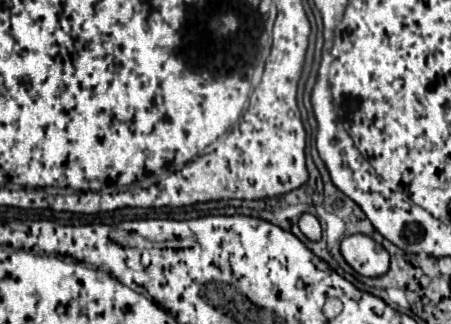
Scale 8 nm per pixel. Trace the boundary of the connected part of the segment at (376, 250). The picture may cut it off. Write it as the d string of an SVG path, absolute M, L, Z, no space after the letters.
M352 234L346 236L340 244L344 260L360 274L368 278L376 278L388 272L390 256L382 244L374 242L370 236Z

